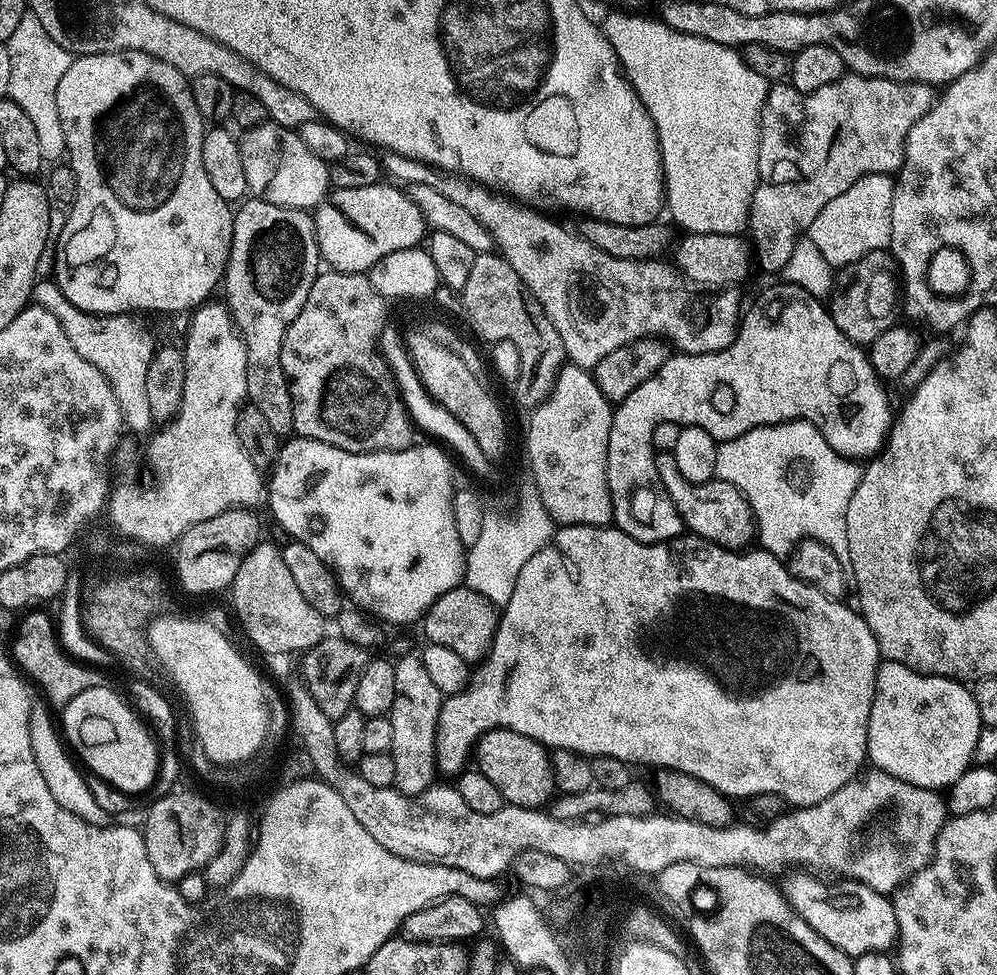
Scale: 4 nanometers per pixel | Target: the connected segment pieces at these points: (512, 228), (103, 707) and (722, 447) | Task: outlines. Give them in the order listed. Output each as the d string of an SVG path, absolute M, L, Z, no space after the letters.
M388 152L382 160L383 167L386 169L393 181L405 182L408 184L426 184L439 188L442 194L446 194L446 198L450 198L454 202L458 202L458 206L462 206L465 210L470 210L470 214L474 214L474 218L478 218L478 222L482 222L482 226L488 232L491 232L495 247L498 249L499 255L504 257L506 262L510 262L510 266L514 266L514 274L518 274L518 278L522 278L522 282L532 291L532 297L538 301L546 310L546 314L550 318L550 322L554 322L554 330L558 330L558 334L564 343L565 357L571 363L578 365L580 368L589 370L595 369L598 362L602 362L602 358L606 358L606 354L610 354L610 350L618 350L622 346L632 344L635 340L640 340L644 336L655 336L663 338L673 349L679 350L681 353L689 356L697 356L698 354L706 354L707 352L720 352L724 348L728 348L736 341L738 333L738 318L736 322L736 300L732 296L724 296L728 294L716 294L712 301L704 300L700 304L700 308L696 305L696 300L692 297L693 289L686 283L685 277L671 263L663 264L663 259L654 260L623 260L616 258L610 254L606 254L602 250L598 250L598 246L594 246L585 236L580 235L579 231L563 228L556 220L551 220L551 215L545 214L543 211L537 210L531 206L525 206L503 194L494 194L493 189L475 183L459 174L441 175L437 169L430 164L425 164L422 160L411 160L405 156L399 156L396 152Z
M109 686L82 690L82 694L78 694L78 698L71 700L62 710L62 716L64 716L64 724L62 720L63 739L66 741L67 747L78 757L79 763L91 775L112 784L119 792L135 794L134 792L146 791L148 787L149 791L153 787L158 773L158 748L156 752L156 744L152 741L153 733L150 728L150 733L148 733L147 726L143 724L145 721L137 715L133 705L127 699L124 701L114 688Z
M785 420L783 424L763 424L761 428L750 430L746 434L742 434L733 440L725 440L717 443L718 462L716 463L716 476L721 480L730 482L736 488L740 489L740 493L748 499L748 505L752 507L753 515L758 525L758 544L761 549L781 558L791 557L796 551L798 545L806 540L817 540L822 542L830 550L834 550L834 554L839 560L848 560L848 530L846 528L846 512L850 506L850 500L854 498L854 492L858 490L860 485L860 477L862 468L855 459L847 456L839 456L832 448L830 442L826 442L826 438L818 429L810 423L809 420Z

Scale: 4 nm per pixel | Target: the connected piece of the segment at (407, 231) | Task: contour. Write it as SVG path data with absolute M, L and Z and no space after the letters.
M381 182L374 186L358 186L354 190L337 188L329 191L327 197L316 205L314 219L316 241L320 247L323 263L329 269L338 272L367 273L368 269L374 266L374 262L386 258L386 254L394 254L394 250L415 248L426 236L422 210L418 210L418 206L414 206L414 202L403 187L392 182Z

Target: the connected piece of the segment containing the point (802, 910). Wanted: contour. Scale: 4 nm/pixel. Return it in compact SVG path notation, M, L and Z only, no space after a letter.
M792 870L782 883L785 898L792 908L826 942L838 946L847 956L853 958L867 952L888 952L897 943L900 931L898 918L891 899L885 893L874 890L853 878L840 880L819 880L808 870Z

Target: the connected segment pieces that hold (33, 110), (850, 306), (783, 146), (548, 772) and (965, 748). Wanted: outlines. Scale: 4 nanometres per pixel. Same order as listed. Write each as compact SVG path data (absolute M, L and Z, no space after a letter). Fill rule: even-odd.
M31 12L24 14L14 34L6 41L10 54L9 97L22 106L37 131L45 161L59 161L66 153L65 131L58 113L58 85L73 62L73 55L46 32L42 22Z
M887 251L872 252L842 268L830 298L834 322L846 338L861 346L870 346L881 332L893 327L896 320L896 295L901 295L898 265ZM832 300L832 304L831 304Z
M845 74L840 79L830 82L830 86L822 86L822 90L814 90L813 92L800 92L791 82L776 82L769 87L764 108L760 111L760 185L756 187L754 192L750 217L750 233L752 232L750 240L754 245L755 257L758 259L758 268L764 272L780 274L786 266L786 262L789 261L795 244L802 240L811 223L821 213L822 208L838 195L849 190L850 186L853 186L854 182L858 182L864 175L899 173L904 166L904 147L907 146L910 130L914 130L917 122L933 108L932 92L934 92L934 88L930 84L901 82L886 80L883 76L858 76L855 74Z
M491 728L480 737L474 752L474 764L479 772L490 778L490 782L494 782L494 786L498 786L498 790L502 790L502 798L514 808L543 809L553 799L552 792L557 791L549 749L514 730Z
M884 660L876 671L876 693L868 719L867 759L873 769L894 774L894 778L914 786L947 790L966 769L973 767L974 746L978 746L981 727L976 694L967 683L945 676L927 676L893 660Z

